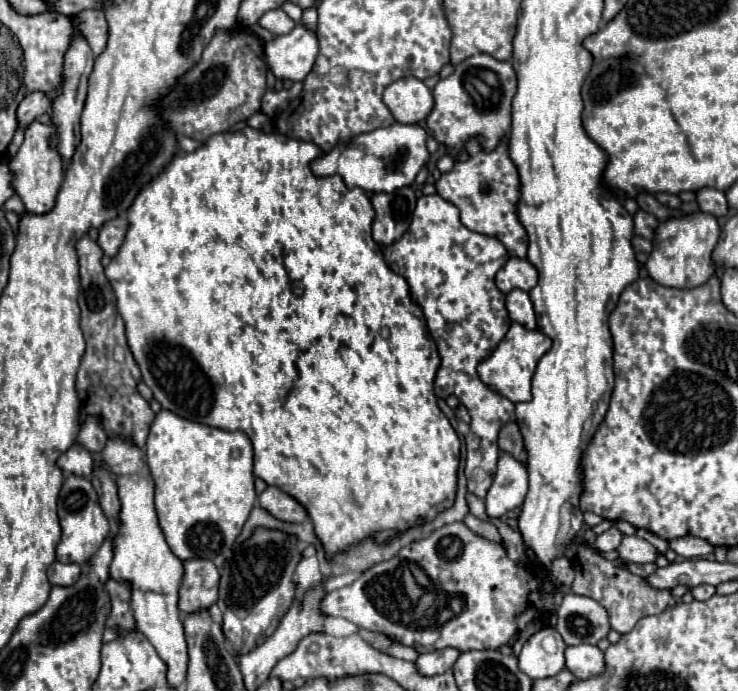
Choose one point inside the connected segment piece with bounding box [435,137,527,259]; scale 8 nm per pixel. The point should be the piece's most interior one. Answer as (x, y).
(485, 188)

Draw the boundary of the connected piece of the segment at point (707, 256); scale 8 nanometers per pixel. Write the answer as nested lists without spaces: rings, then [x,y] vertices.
[[[693,213],[679,219],[667,219],[657,227],[655,239],[657,243],[653,241],[653,251],[645,265],[649,277],[655,283],[675,289],[681,289],[681,283],[685,283],[687,289],[693,289],[707,283],[709,277],[715,275],[715,263],[711,253],[719,239],[719,223],[713,215]]]

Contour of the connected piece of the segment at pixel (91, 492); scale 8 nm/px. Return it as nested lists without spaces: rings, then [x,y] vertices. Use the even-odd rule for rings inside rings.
[[[67,475],[57,501],[57,515],[63,531],[61,541],[57,545],[57,561],[61,563],[73,561],[79,565],[87,563],[97,553],[97,549],[101,547],[101,543],[109,533],[109,521],[105,519],[99,507],[99,499],[93,483],[89,479],[77,479],[77,475]]]

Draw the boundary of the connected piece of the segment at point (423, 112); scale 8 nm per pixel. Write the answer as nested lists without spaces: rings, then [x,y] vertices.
[[[403,77],[399,81],[393,81],[385,89],[383,103],[387,105],[395,121],[415,125],[431,113],[433,95],[417,77]]]

